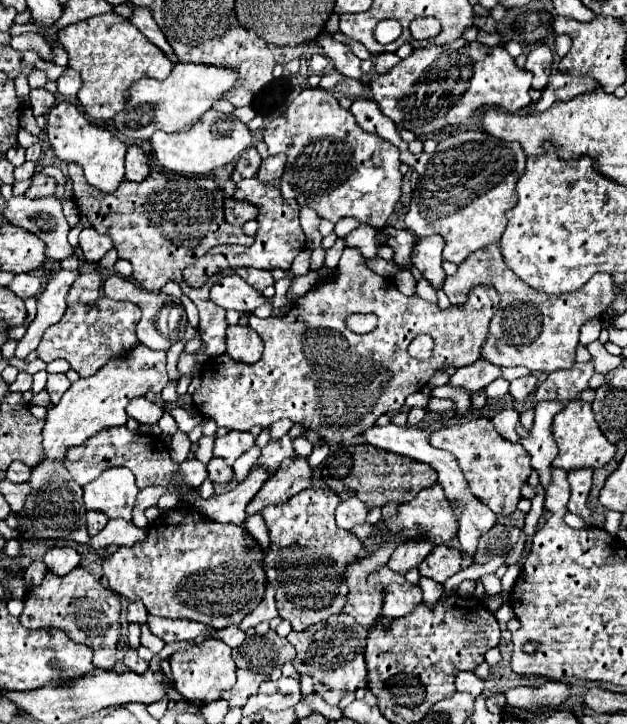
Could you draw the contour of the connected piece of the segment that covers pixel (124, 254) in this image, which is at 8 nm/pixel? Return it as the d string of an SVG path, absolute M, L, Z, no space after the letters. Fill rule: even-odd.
M68 164L68 176L74 184L72 200L80 208L80 214L100 232L108 234L120 258L130 260L134 266L134 280L144 290L156 292L166 282L178 282L182 292L198 306L202 342L208 356L224 354L226 348L226 310L210 300L210 288L214 278L200 290L186 286L182 280L182 270L194 264L210 248L220 244L242 244L250 246L252 236L246 236L242 228L232 226L224 220L222 204L224 196L216 180L202 176L182 176L182 174L158 174L152 172L144 182L122 182L116 194L104 194L90 186L84 178L80 166Z

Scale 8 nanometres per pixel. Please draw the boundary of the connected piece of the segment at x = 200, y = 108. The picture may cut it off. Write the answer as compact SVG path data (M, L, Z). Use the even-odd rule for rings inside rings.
M176 64L172 74L166 80L144 78L132 82L126 92L126 108L112 120L114 128L134 140L150 140L156 130L178 132L196 118L200 118L214 102L220 100L220 94L228 92L236 82L236 70L216 70L216 66L200 66L200 64Z

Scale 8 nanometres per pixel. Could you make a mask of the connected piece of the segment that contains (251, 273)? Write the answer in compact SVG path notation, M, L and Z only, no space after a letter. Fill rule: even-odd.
M240 268L240 270L236 270L234 274L238 274L240 278L244 278L250 286L254 286L256 290L264 290L266 286L270 286L270 284L274 284L274 278L272 278L272 274L270 272L266 272L266 270L254 270L254 268Z

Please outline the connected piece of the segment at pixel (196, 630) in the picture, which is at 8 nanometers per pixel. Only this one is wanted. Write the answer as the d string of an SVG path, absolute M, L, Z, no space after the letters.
M148 616L150 632L158 638L162 638L166 644L172 644L176 640L192 640L198 634L206 634L209 626L199 622L186 622L186 620L170 620L170 618L156 618Z

